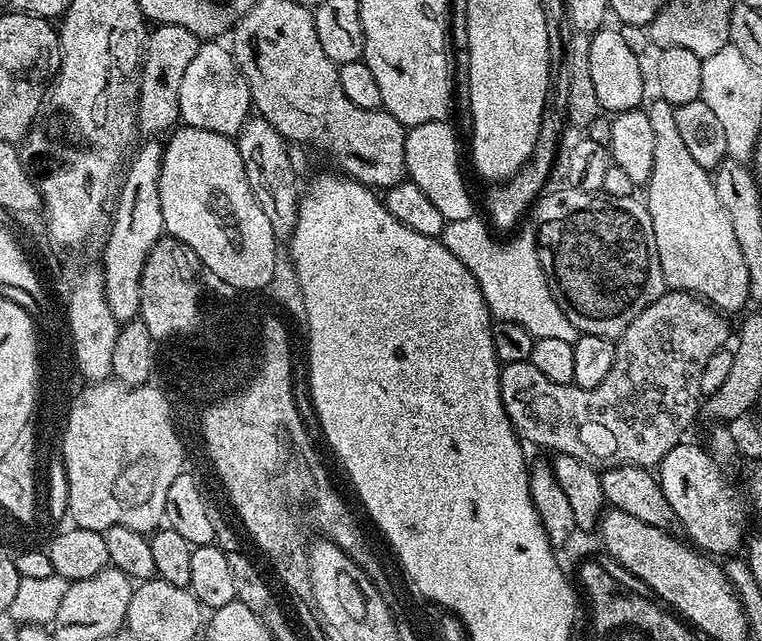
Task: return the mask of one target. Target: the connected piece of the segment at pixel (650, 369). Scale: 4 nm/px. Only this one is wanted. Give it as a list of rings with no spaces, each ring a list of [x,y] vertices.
[[[668,290],[654,302],[650,302],[650,306],[646,306],[646,310],[642,310],[642,314],[638,314],[638,318],[634,318],[634,322],[630,322],[630,326],[626,326],[626,330],[615,341],[614,366],[610,366],[610,374],[606,374],[606,378],[602,378],[602,382],[598,382],[598,386],[579,388],[577,384],[573,383],[550,382],[550,378],[544,377],[527,360],[503,365],[500,370],[500,393],[502,394],[502,406],[510,418],[512,429],[516,431],[516,435],[520,437],[521,441],[527,442],[529,445],[532,443],[537,444],[540,448],[549,448],[549,453],[552,454],[570,454],[574,458],[593,466],[604,464],[603,467],[609,469],[622,464],[632,464],[635,468],[655,469],[660,460],[666,458],[666,454],[670,454],[670,450],[674,450],[674,446],[687,437],[684,435],[687,434],[688,427],[695,422],[696,416],[698,420],[701,415],[702,393],[700,387],[702,386],[702,370],[706,367],[706,361],[713,354],[722,351],[727,345],[724,343],[728,340],[728,320],[729,317],[725,313],[713,308],[708,301],[701,300],[700,297],[692,295],[691,292]]]

